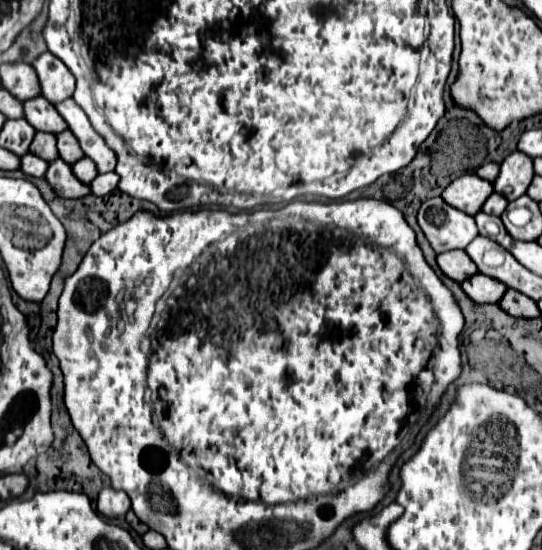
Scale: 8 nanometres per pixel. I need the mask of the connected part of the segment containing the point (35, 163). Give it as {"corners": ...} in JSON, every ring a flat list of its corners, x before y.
{"corners":[[31,153,21,157,21,171,23,171,25,175,31,175,31,177,43,177,47,165,49,165,49,163,45,163,43,159,39,159,39,157,31,155]]}

